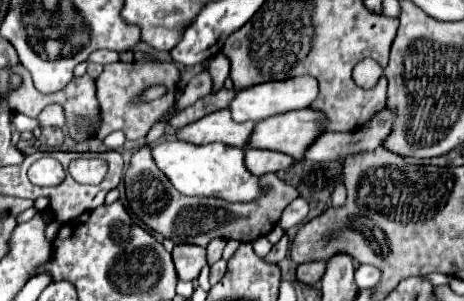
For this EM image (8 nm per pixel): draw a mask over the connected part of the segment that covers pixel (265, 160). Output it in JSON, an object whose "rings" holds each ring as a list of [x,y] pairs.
{"rings":[[[250,149],[244,153],[244,163],[246,163],[246,169],[258,177],[258,175],[276,173],[280,169],[290,167],[292,157],[286,157],[284,153],[266,151],[266,149]]]}

